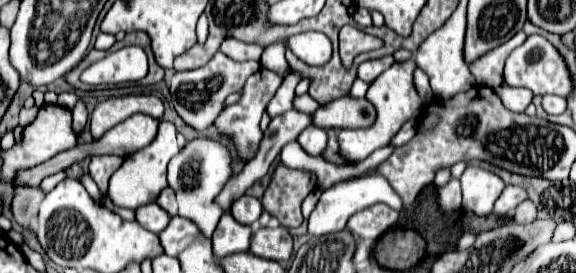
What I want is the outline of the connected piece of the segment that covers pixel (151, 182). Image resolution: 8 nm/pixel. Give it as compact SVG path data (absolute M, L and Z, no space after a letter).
M160 122L160 128L158 128L158 136L156 140L126 156L124 158L124 164L112 174L110 178L110 188L108 188L108 196L110 200L120 206L120 208L140 208L140 206L146 206L150 202L156 202L158 200L158 194L168 188L168 180L166 180L166 166L168 162L180 152L178 148L178 142L176 142L176 128L172 122Z

